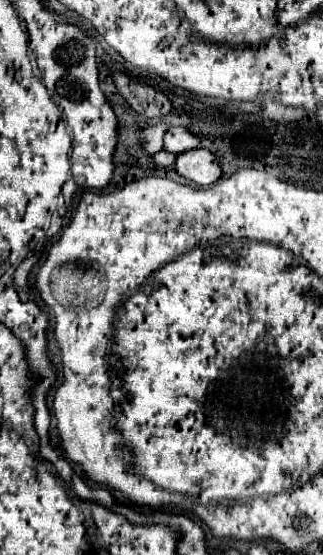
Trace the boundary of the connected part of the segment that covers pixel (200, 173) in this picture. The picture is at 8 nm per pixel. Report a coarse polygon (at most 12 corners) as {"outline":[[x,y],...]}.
{"outline":[[207,149],[177,155],[175,171],[203,187],[221,177]]}

